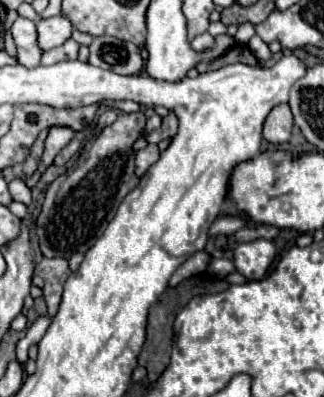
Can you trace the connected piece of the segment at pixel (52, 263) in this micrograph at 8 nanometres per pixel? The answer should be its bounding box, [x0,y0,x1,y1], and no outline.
[36,258,70,318]

